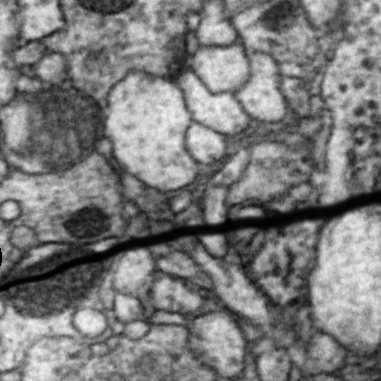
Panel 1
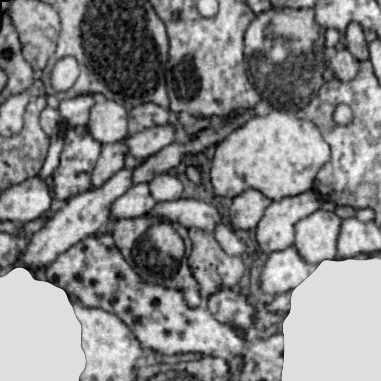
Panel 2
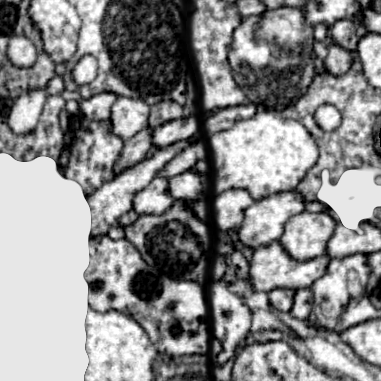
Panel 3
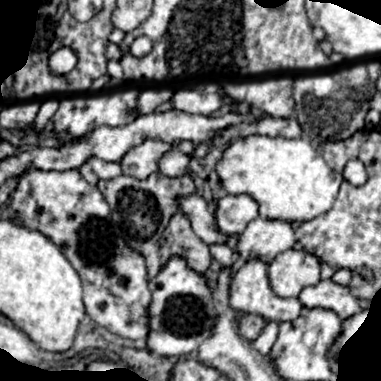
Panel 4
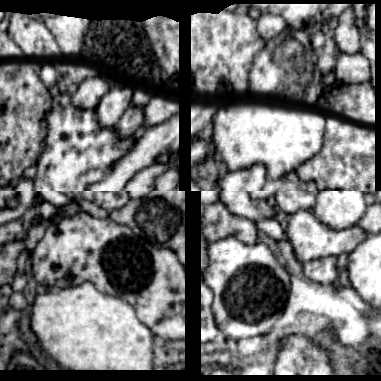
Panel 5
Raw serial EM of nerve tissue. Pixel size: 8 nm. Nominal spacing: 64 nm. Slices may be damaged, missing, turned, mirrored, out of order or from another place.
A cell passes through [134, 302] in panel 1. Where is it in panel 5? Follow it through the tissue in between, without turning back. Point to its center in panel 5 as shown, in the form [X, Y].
[89, 93]

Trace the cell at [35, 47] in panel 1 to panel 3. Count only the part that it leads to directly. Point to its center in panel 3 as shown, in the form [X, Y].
[345, 31]

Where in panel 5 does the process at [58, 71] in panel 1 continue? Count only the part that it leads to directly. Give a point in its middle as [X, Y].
[351, 68]

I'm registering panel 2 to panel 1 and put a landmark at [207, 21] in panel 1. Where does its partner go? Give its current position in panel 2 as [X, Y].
[361, 230]

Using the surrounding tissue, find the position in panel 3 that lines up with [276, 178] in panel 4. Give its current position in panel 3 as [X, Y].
[257, 157]

